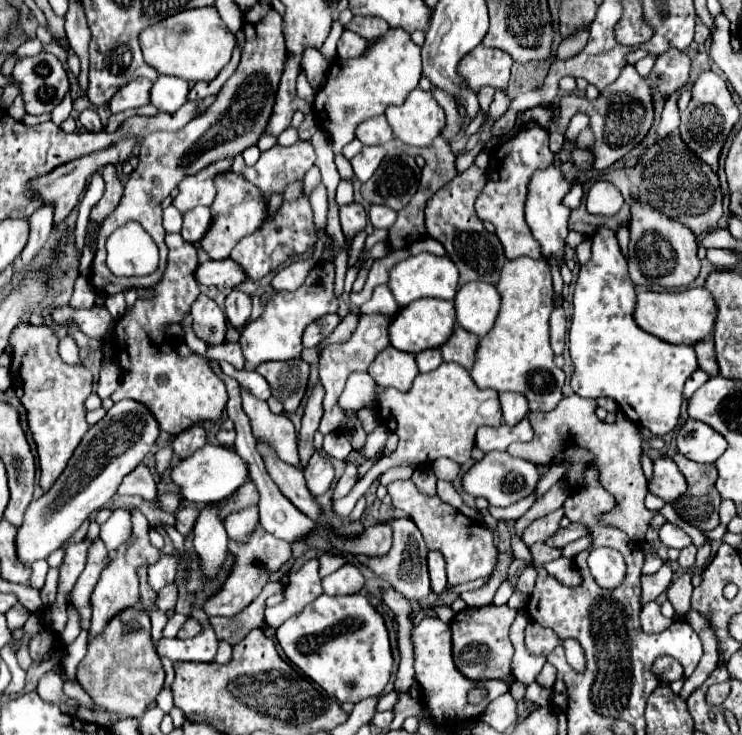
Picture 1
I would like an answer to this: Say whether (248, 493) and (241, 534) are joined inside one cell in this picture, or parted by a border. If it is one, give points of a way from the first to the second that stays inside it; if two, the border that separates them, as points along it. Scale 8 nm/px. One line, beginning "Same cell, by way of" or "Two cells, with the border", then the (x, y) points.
Two cells, with the border (224, 522), (224, 520), (228, 518), (229, 515), (236, 514), (236, 512), (246, 510), (254, 506), (258, 506)

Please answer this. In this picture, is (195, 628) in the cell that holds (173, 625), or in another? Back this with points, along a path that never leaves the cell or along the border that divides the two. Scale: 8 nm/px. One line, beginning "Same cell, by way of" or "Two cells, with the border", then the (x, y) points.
Two cells, with the border (177, 638), (179, 631), (185, 626), (185, 623), (188, 621), (188, 616)

